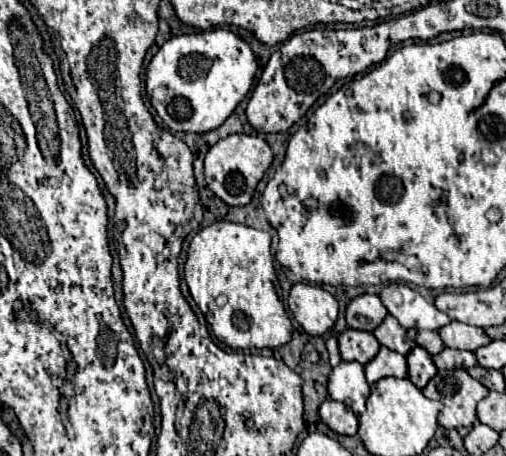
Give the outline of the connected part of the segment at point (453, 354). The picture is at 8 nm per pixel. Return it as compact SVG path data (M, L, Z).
M443 348L437 356L433 356L433 362L437 368L453 370L453 368L471 368L477 366L477 358L473 352L467 350L455 350L455 348Z

